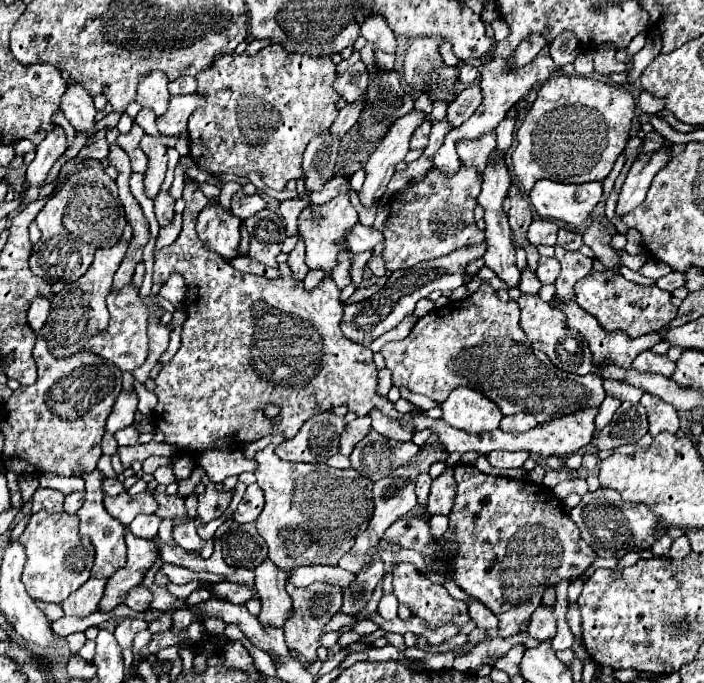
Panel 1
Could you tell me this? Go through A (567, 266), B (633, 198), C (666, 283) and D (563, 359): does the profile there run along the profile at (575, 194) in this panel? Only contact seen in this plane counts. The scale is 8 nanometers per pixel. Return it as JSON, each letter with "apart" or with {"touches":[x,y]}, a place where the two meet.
{"A":"apart","B":"apart","C":"apart","D":"apart"}

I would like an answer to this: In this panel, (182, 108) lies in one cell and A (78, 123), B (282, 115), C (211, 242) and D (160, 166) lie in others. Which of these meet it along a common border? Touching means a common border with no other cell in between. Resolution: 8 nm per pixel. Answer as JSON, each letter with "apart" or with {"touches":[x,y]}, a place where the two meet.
{"A":"apart","B":{"touches":[195,109]},"C":"apart","D":{"touches":[171,135]}}

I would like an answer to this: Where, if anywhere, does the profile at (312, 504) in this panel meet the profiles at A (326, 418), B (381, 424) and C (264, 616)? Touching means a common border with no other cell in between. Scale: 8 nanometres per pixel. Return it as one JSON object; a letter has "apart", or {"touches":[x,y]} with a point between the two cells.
{"A":{"touches":[295,461]},"B":"apart","C":{"touches":[276,564]}}

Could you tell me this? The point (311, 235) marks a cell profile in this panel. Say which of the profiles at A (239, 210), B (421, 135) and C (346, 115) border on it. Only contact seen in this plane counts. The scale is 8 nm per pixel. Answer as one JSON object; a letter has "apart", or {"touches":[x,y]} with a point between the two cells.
{"A":"apart","B":"apart","C":"apart"}

